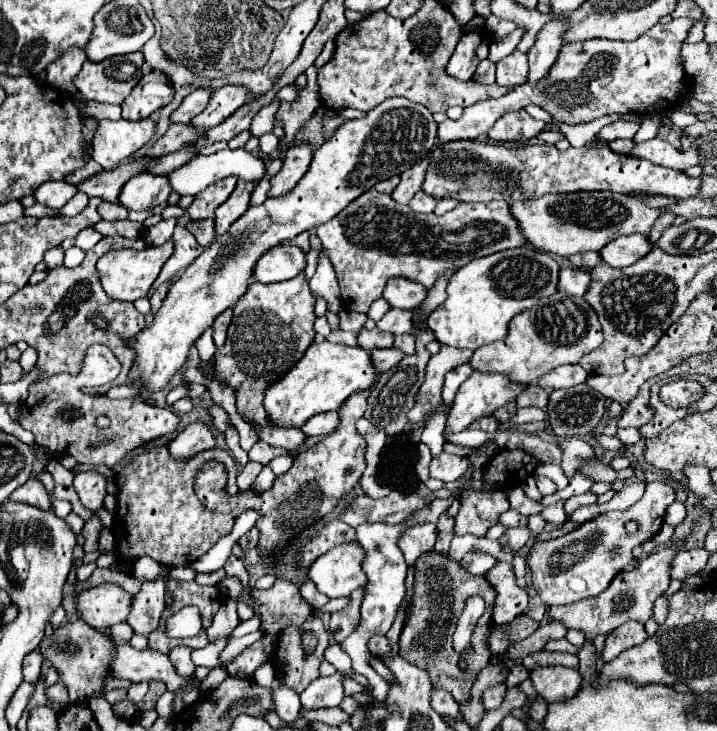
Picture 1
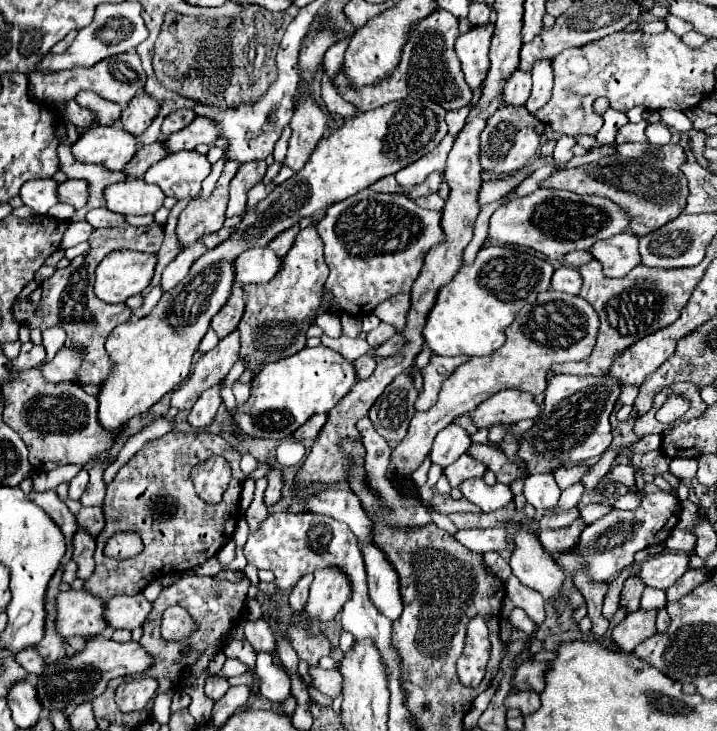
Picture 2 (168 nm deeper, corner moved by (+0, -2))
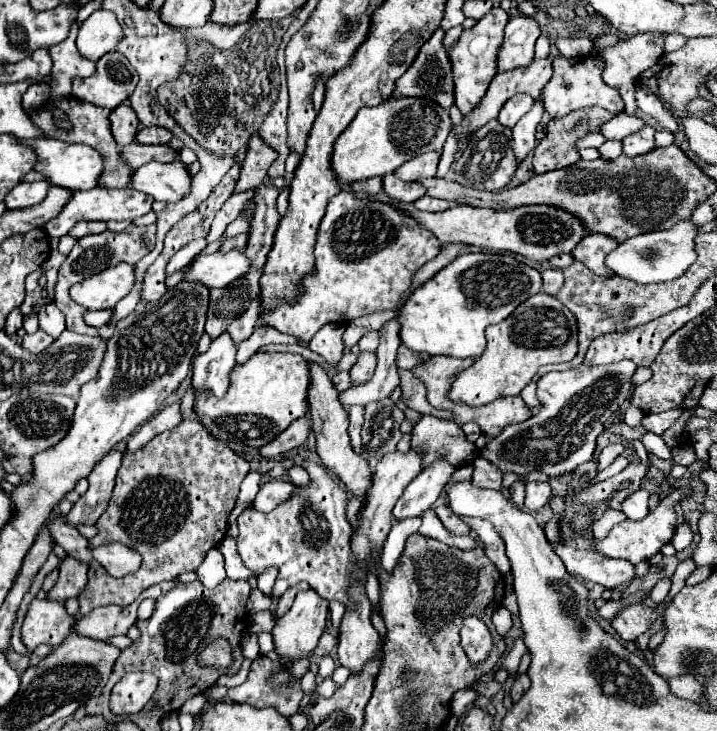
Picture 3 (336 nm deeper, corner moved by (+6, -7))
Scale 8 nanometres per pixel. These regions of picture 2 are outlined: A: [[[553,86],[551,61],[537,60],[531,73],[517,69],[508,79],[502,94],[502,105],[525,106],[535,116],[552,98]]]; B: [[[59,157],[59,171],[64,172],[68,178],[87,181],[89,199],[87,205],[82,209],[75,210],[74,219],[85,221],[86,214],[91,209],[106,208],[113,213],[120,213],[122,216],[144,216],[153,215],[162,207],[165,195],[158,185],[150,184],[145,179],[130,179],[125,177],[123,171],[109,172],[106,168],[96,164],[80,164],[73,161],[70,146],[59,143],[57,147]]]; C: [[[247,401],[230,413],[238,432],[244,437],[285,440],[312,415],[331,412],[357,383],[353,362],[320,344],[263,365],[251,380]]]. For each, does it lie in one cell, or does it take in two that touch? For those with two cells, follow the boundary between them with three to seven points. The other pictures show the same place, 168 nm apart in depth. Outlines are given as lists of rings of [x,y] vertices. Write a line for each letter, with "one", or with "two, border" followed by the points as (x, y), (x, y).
A: two, border (531, 73), (532, 86), (529, 96), (524, 103), (525, 105)
B: two, border (127, 178), (112, 182), (103, 189), (102, 197), (105, 207)
C: one

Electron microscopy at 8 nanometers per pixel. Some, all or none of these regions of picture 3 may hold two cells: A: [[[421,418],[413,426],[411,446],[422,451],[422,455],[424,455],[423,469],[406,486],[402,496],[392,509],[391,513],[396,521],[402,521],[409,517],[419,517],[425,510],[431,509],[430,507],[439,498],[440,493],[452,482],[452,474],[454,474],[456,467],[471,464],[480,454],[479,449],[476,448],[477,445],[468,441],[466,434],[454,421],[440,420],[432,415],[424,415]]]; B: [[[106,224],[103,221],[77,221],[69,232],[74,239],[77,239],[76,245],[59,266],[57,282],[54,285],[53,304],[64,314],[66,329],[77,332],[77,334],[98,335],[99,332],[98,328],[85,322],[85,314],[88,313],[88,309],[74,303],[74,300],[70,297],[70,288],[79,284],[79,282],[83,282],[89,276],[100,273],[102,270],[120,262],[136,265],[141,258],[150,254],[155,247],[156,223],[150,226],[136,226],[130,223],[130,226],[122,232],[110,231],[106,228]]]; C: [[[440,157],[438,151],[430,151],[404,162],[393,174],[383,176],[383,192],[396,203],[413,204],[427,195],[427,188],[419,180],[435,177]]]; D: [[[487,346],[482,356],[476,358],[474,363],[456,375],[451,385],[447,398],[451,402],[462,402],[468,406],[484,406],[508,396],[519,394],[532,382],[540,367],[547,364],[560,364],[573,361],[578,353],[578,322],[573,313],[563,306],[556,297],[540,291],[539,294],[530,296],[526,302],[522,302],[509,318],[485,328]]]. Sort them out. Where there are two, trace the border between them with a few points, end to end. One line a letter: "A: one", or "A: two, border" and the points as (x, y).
A: two, border (423, 467), (441, 455), (455, 467)
B: two, border (106, 228), (99, 233), (91, 233), (77, 239)
C: two, border (393, 172), (403, 181), (418, 182)
D: one

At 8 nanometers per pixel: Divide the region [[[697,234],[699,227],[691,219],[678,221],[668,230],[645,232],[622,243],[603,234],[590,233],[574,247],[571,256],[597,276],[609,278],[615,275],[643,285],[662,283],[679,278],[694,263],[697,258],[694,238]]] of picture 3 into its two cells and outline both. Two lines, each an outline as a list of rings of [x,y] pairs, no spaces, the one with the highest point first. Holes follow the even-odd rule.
[[[691,219],[676,222],[668,230],[655,230],[642,235],[628,238],[618,243],[618,247],[606,257],[607,269],[613,275],[629,278],[638,284],[654,284],[675,280],[685,274],[697,258],[694,249],[694,238],[699,234],[699,227]]]
[[[590,233],[574,247],[571,256],[578,262],[582,262],[597,276],[609,278],[613,276],[613,273],[607,269],[606,257],[618,247],[618,243],[614,241],[614,238],[606,237],[603,234]]]

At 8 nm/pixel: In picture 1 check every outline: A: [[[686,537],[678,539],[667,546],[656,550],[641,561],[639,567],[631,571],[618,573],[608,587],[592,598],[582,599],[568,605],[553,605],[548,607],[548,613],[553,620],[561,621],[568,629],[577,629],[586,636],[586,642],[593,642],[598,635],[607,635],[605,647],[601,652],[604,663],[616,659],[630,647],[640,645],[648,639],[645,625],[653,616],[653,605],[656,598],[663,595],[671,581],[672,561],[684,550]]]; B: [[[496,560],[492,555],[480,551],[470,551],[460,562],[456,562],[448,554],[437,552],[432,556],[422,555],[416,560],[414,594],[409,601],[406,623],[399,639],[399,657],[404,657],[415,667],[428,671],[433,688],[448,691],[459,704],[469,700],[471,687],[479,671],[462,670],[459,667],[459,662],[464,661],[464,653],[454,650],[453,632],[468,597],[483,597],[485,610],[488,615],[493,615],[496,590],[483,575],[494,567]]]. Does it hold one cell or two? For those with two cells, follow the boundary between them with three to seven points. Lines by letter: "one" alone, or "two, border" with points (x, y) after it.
A: two, border (644, 625), (636, 621), (625, 622), (612, 630), (608, 635)
B: two, border (459, 562), (473, 574), (482, 576)

